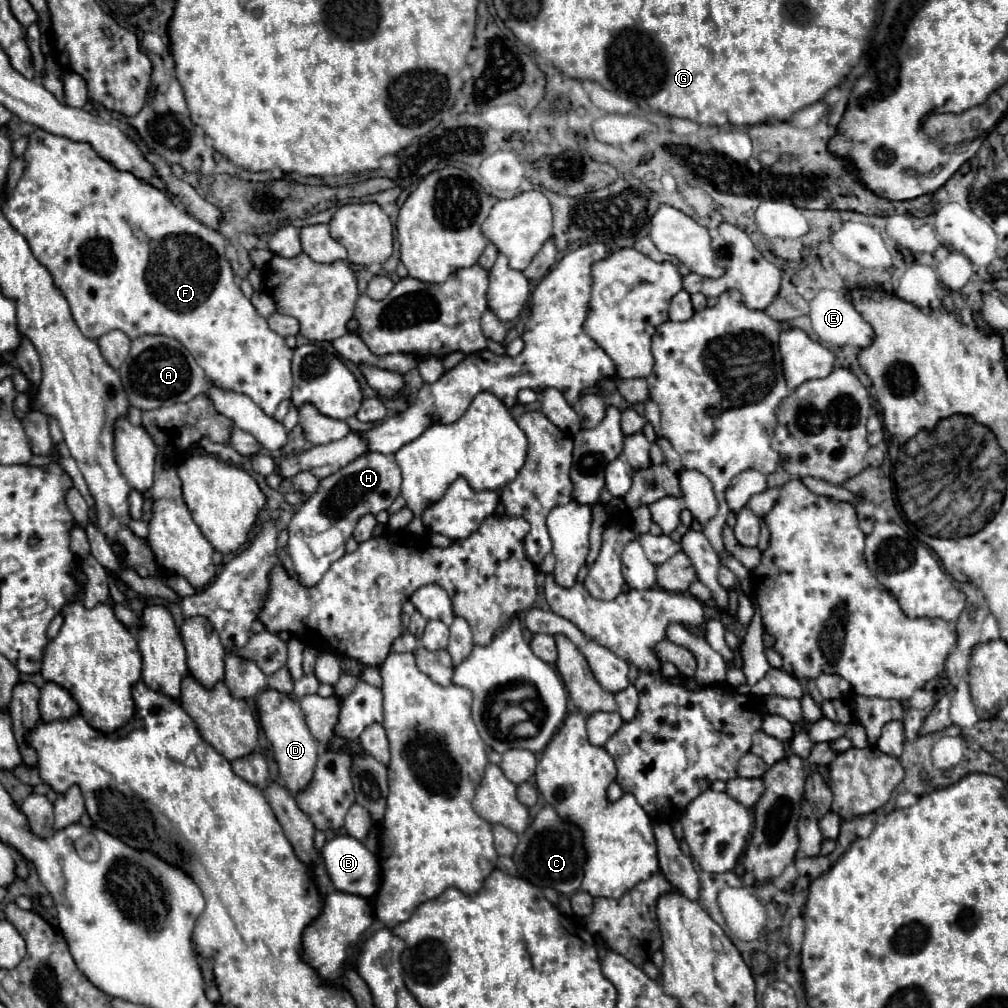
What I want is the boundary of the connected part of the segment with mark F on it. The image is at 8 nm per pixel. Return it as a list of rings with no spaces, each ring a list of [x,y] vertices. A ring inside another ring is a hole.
[[[37,128],[31,136],[29,136],[29,144],[25,150],[25,172],[19,180],[19,184],[7,194],[5,204],[1,206],[3,214],[7,216],[7,220],[11,222],[11,226],[21,232],[25,236],[25,240],[29,242],[33,256],[51,272],[55,284],[61,288],[61,292],[65,294],[69,306],[71,306],[71,314],[75,324],[79,326],[79,330],[83,332],[85,338],[89,340],[97,340],[99,336],[111,332],[111,330],[121,330],[125,332],[131,340],[143,334],[163,334],[163,336],[173,336],[175,340],[179,340],[181,344],[185,344],[185,348],[189,348],[191,356],[197,360],[197,364],[205,370],[207,378],[213,380],[213,384],[217,384],[219,388],[227,388],[227,390],[235,390],[235,392],[243,392],[247,394],[267,416],[273,416],[279,402],[281,400],[289,400],[291,398],[291,388],[293,388],[293,374],[291,374],[291,358],[293,358],[293,350],[287,348],[285,338],[277,336],[277,332],[273,332],[267,324],[265,318],[261,318],[257,314],[257,310],[253,308],[253,304],[249,302],[249,298],[243,296],[243,292],[239,290],[237,282],[235,282],[235,274],[231,270],[231,264],[225,258],[225,238],[201,224],[199,220],[195,220],[193,216],[189,216],[183,208],[179,208],[175,204],[173,198],[167,196],[167,192],[155,188],[149,182],[143,182],[141,178],[137,178],[131,172],[123,172],[117,170],[111,162],[103,160],[91,144],[87,142],[75,142],[69,140],[65,136],[55,136],[49,134],[41,128]]]

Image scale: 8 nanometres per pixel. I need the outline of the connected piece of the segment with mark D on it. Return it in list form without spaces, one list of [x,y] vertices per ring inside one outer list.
[[[267,688],[257,696],[257,710],[259,710],[259,720],[263,726],[263,732],[273,746],[273,754],[275,754],[275,762],[279,764],[281,780],[285,782],[289,792],[293,792],[293,794],[301,792],[313,776],[319,744],[311,736],[311,732],[305,728],[305,718],[299,708],[299,702],[293,700],[289,694],[281,694],[273,688]]]

